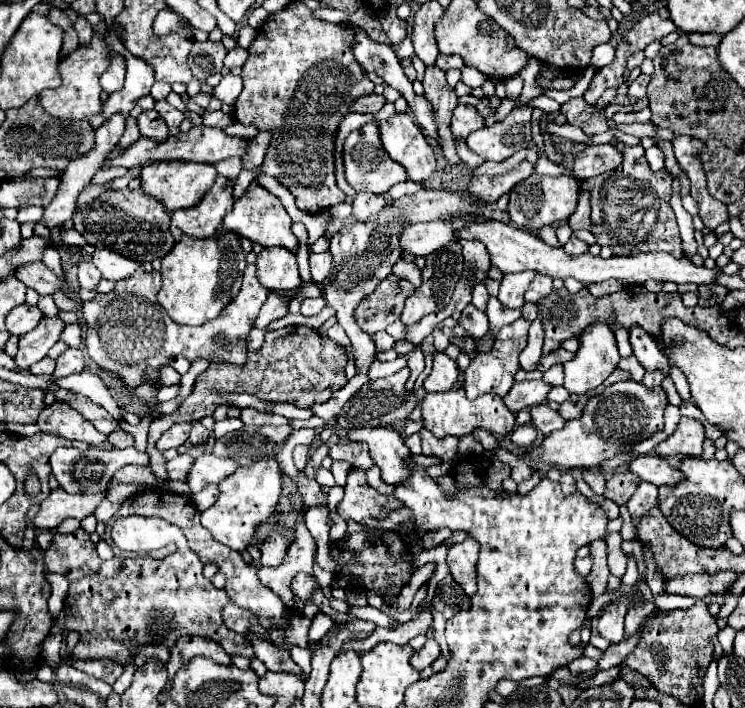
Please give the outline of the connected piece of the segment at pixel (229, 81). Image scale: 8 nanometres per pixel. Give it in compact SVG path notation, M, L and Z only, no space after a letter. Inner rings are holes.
M229 73L223 76L222 80L214 87L214 97L218 97L222 103L232 105L234 99L238 97L243 88L243 81L240 75Z

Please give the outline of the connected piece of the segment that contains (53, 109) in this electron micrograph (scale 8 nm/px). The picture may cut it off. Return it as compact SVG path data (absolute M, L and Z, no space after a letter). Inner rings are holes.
M92 37L92 43L88 47L80 47L66 59L62 59L58 65L62 85L58 89L44 91L42 95L38 95L42 109L58 121L78 121L78 119L88 119L92 115L98 115L102 111L102 103L100 103L102 87L98 79L106 71L108 53L110 49L106 47L104 37Z

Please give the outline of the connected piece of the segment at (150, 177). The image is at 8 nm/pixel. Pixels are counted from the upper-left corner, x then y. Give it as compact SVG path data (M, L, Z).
M150 163L140 173L142 191L164 205L168 213L178 209L190 209L200 203L200 199L212 189L216 179L216 169L208 163Z

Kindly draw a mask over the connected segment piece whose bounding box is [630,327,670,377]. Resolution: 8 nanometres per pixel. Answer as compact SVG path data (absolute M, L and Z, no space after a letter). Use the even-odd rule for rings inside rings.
M634 327L634 331L630 331L630 343L634 349L636 359L652 371L662 371L664 377L668 377L670 371L670 361L666 359L664 351L650 339L650 335L646 335L644 331L638 331L638 327Z

